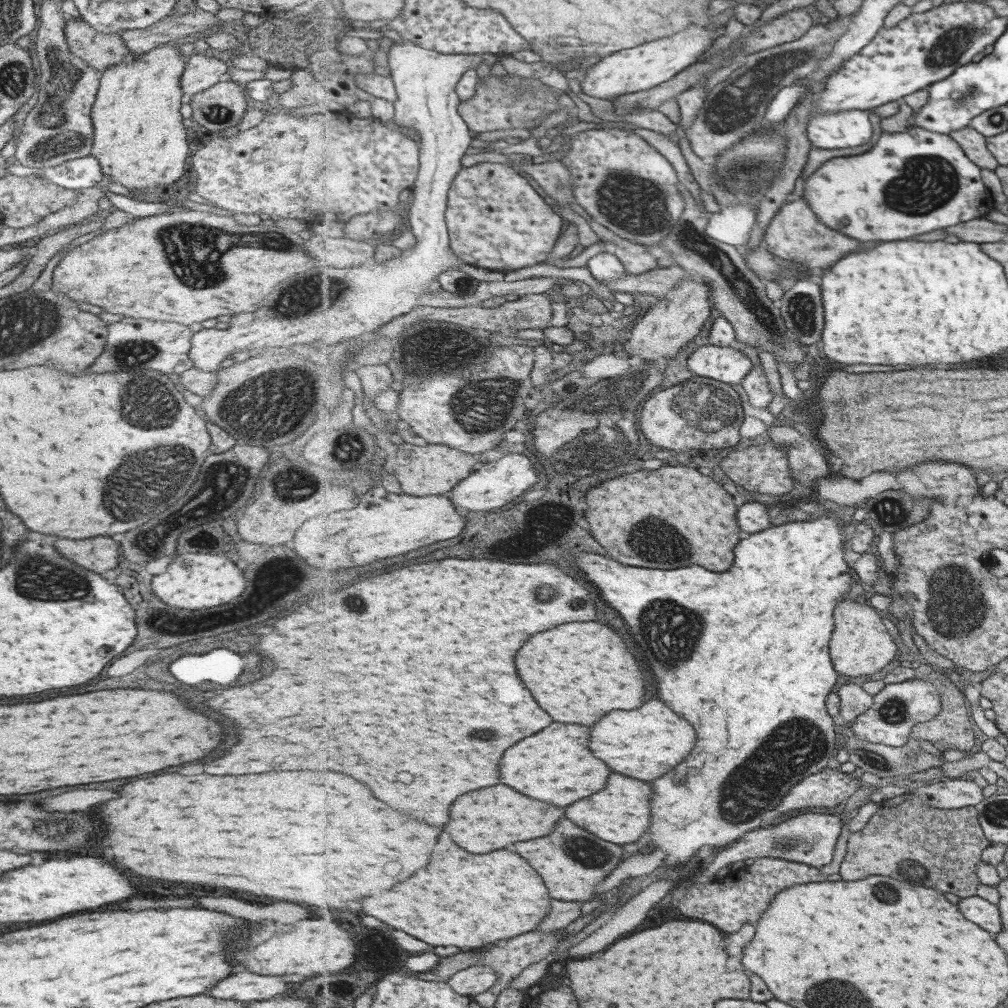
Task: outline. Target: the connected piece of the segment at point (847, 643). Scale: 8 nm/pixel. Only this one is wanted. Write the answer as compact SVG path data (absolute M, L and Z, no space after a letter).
M841 602L837 606L837 632L833 632L831 652L833 664L841 674L855 678L873 676L895 660L899 646L883 624L883 615L871 605L859 602Z

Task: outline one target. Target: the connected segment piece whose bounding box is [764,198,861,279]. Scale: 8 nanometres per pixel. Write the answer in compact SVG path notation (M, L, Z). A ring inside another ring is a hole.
M803 198L783 205L767 228L764 238L765 250L776 257L790 260L790 263L798 264L798 268L793 271L781 271L779 276L782 276L783 279L807 279L812 275L815 278L822 268L831 266L833 262L841 260L849 252L855 252L857 246L861 244L855 238L849 238L823 224L813 213L811 205Z

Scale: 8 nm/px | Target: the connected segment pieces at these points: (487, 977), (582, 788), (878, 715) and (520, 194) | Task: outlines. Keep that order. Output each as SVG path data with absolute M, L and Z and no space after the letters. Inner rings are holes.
M473 965L449 978L448 983L465 996L477 996L491 990L498 981L498 972L489 965Z
M551 724L537 736L529 736L521 744L507 750L505 758L501 760L501 780L517 788L519 792L551 802L555 806L571 806L581 798L597 794L609 782L611 768L599 760L593 750L589 748L589 734L591 728L581 724ZM507 774L507 780L505 780Z
M922 679L906 680L897 684L888 684L874 695L875 703L867 712L857 717L852 724L856 738L890 747L905 746L912 732L921 723L929 722L941 715L941 691L933 682Z
M503 163L463 167L452 182L445 220L451 250L457 257L467 264L504 273L548 262L547 256L563 230L563 218L537 194L529 179Z

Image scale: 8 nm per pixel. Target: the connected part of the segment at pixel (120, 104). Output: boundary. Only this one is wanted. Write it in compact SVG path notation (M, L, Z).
M158 44L147 52L136 55L134 60L120 62L106 68L99 74L99 84L92 104L90 119L93 127L90 155L98 160L102 176L109 176L110 182L117 182L129 191L142 191L153 186L167 186L183 174L189 158L185 141L185 127L179 113L181 106L180 74L185 62L178 49L171 45Z

